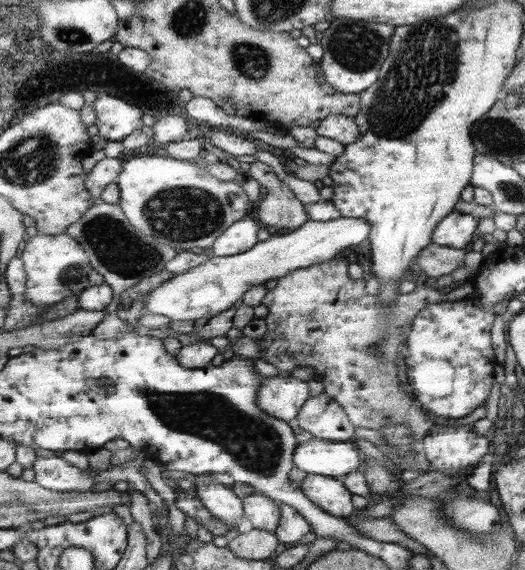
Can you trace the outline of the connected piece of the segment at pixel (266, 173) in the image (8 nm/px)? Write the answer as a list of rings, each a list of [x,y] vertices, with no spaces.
[[[256,161],[251,164],[247,176],[267,189],[266,197],[259,200],[258,205],[258,219],[264,225],[278,227],[282,232],[293,232],[311,220],[305,204],[270,165]]]

